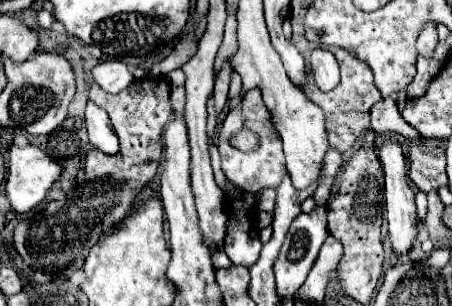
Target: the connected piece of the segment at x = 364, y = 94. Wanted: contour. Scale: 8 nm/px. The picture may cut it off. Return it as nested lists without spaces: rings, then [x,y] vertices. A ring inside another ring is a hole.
[[[327,47],[327,51],[331,51],[335,55],[335,59],[339,61],[341,83],[329,93],[321,93],[317,89],[311,91],[313,79],[311,79],[311,73],[307,73],[305,95],[315,105],[319,105],[323,109],[325,117],[327,117],[327,133],[329,133],[331,147],[335,147],[335,149],[345,153],[345,151],[349,151],[353,147],[355,141],[359,141],[367,131],[371,131],[369,109],[371,109],[373,103],[377,103],[381,99],[381,93],[377,93],[377,87],[373,83],[373,73],[371,73],[371,69],[365,63],[355,61],[355,57],[349,57],[349,53],[345,53],[343,49],[337,49],[337,47]]]

